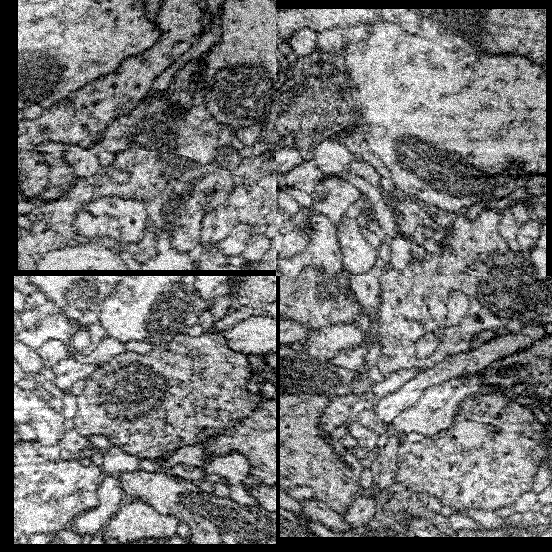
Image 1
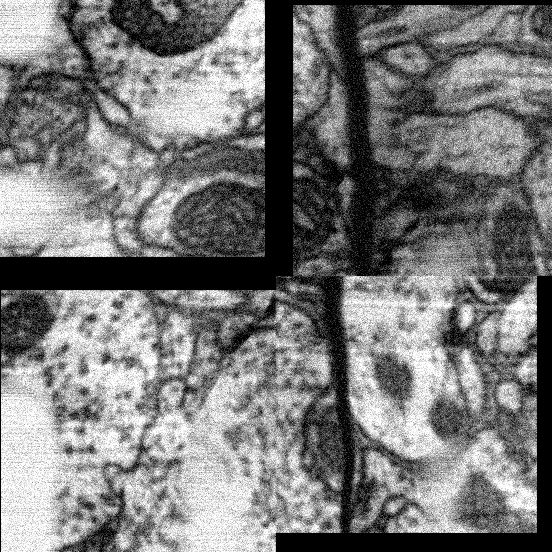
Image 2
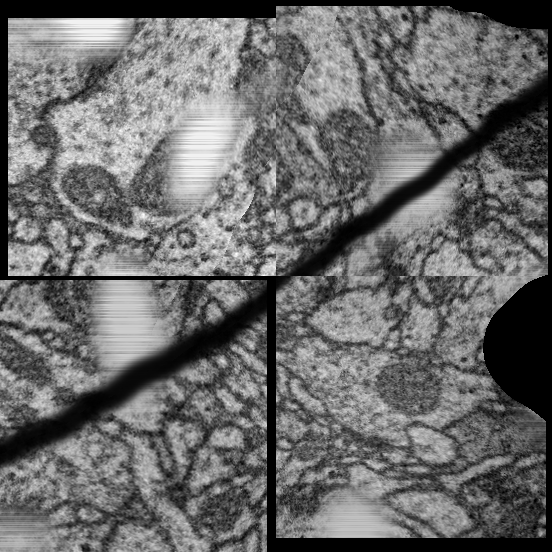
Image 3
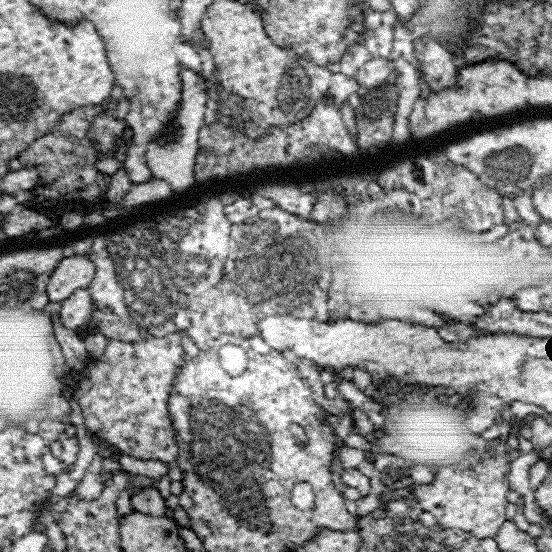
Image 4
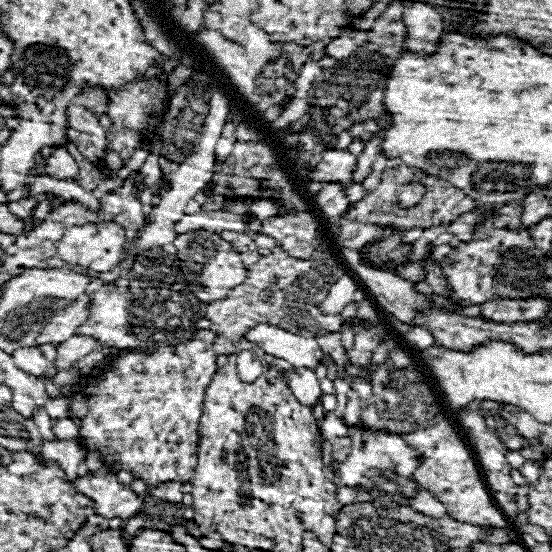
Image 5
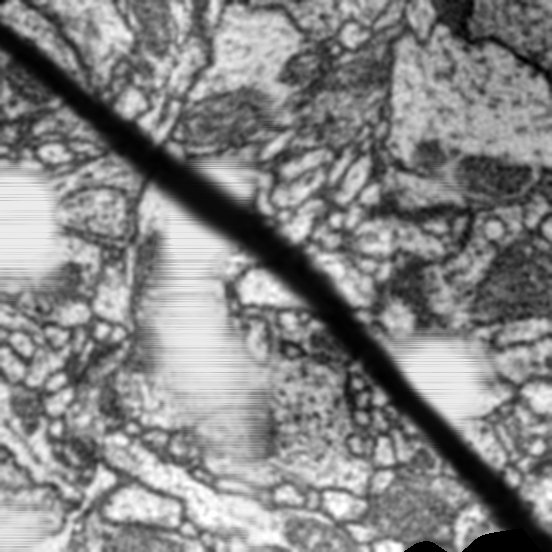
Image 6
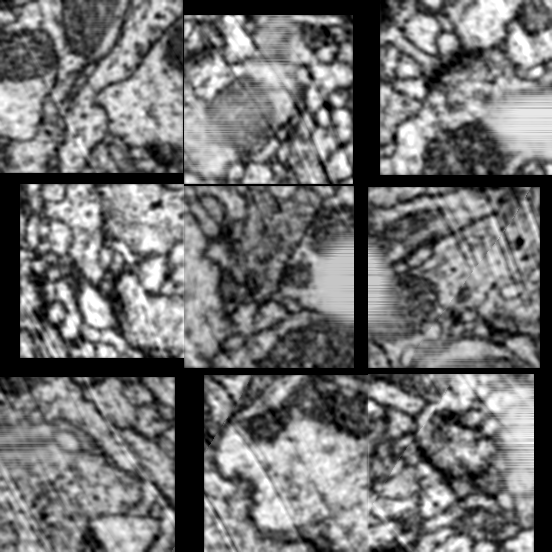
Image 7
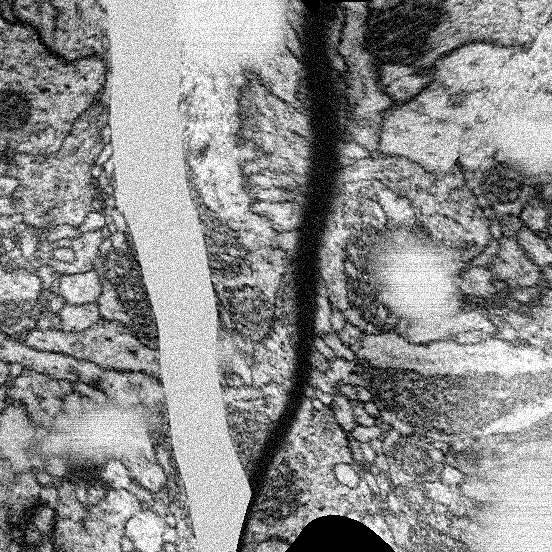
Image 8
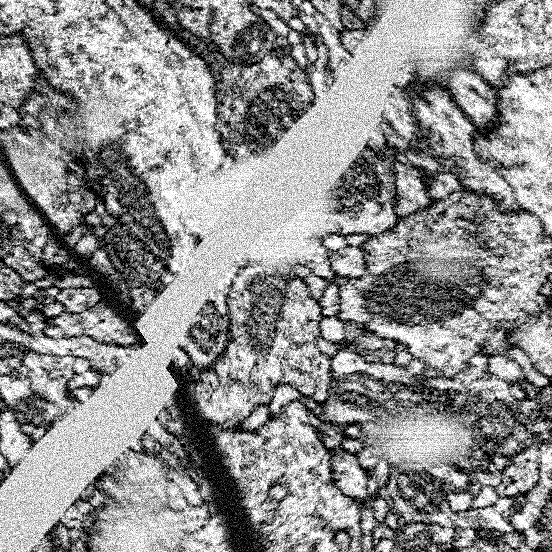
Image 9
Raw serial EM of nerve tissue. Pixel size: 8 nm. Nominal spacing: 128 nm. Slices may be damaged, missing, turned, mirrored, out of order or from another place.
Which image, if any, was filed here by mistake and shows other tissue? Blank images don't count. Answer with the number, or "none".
2

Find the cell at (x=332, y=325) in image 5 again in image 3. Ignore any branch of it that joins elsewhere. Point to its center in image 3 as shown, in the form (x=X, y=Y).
(x=351, y=318)

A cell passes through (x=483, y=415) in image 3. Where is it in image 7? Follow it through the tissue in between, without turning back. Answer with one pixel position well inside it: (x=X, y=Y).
(x=268, y=43)

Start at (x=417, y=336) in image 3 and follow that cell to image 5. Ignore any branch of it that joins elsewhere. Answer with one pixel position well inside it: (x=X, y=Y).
(x=145, y=308)

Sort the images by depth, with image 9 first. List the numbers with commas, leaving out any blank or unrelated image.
9, 8, 4, 5, 6, 1, 7, 3

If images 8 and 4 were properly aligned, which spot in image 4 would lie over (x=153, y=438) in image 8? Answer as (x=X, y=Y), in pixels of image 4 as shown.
(x=151, y=406)

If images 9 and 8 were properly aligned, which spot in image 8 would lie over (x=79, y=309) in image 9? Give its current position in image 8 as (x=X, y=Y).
(x=76, y=326)

